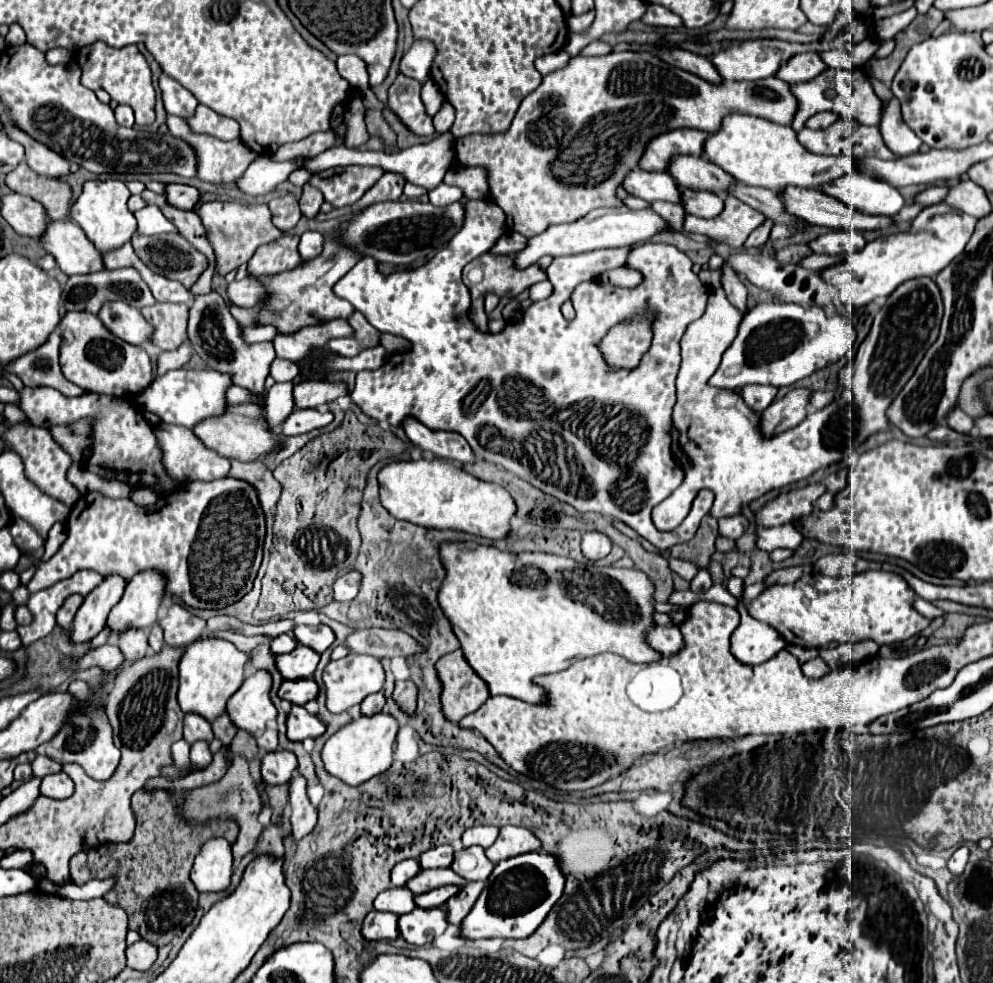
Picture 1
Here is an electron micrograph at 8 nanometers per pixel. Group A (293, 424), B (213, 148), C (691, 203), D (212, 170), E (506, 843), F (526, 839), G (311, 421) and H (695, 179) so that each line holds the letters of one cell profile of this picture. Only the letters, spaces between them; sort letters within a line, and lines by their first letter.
A G
B D
C
E F
H

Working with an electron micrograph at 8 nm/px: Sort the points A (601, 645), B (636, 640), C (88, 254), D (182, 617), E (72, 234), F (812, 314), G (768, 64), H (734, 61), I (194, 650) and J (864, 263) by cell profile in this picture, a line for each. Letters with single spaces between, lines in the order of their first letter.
A B
C E
D
F
G H
I
J

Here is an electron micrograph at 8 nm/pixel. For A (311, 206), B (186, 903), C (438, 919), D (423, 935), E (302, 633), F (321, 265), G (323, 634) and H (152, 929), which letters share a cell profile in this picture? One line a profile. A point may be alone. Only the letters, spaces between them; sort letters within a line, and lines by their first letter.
A
B H
C D
E G
F

